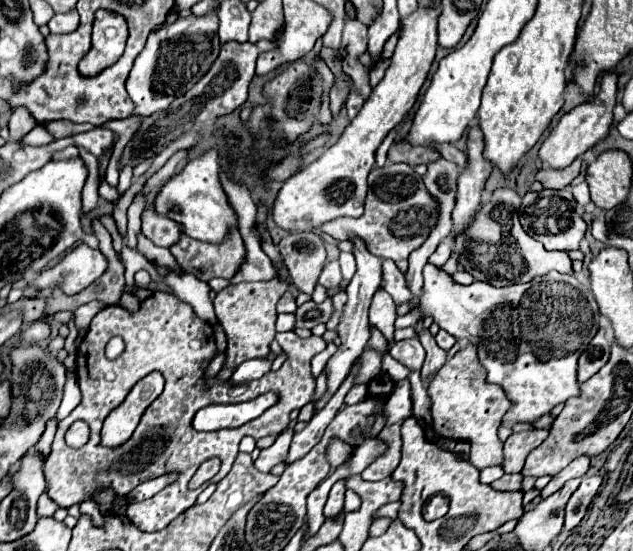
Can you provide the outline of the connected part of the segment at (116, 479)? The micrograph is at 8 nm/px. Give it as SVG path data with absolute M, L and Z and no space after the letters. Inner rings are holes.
M156 292L150 298L142 300L140 310L134 314L118 304L106 306L102 312L94 316L90 330L78 348L76 366L82 402L72 410L72 414L66 420L58 424L52 452L44 464L44 474L50 484L48 496L58 504L58 508L70 508L72 504L94 500L94 496L100 490L110 488L116 496L124 496L144 480L176 472L178 474L176 482L168 484L157 496L130 504L127 509L128 518L141 531L156 532L166 528L176 516L180 516L196 502L198 494L209 484L217 484L230 472L238 456L238 444L244 436L252 436L258 440L268 434L280 434L290 422L290 412L300 410L304 404L312 400L316 380L310 374L310 360L314 354L326 348L324 340L318 336L300 340L294 330L277 332L275 339L282 344L282 350L288 356L286 362L280 366L280 370L268 372L262 378L246 384L230 384L218 378L206 378L206 366L216 354L216 342L210 332L210 324L200 320L190 304L178 300L174 294ZM112 336L122 336L124 340L124 352L116 360L108 360L104 356L104 348ZM154 370L164 376L166 382L164 392L156 398L150 410L144 412L138 428L134 430L128 442L116 448L102 446L100 428L104 418L118 404L124 402L126 394L138 380L142 380ZM268 390L274 390L280 396L280 400L276 406L266 410L256 420L234 430L196 432L192 428L192 418L200 408L210 404L248 402ZM76 420L84 420L90 426L90 440L82 448L74 450L64 442L64 434ZM214 456L222 460L220 472L200 488L188 490L188 480L194 476L194 470L204 460Z

